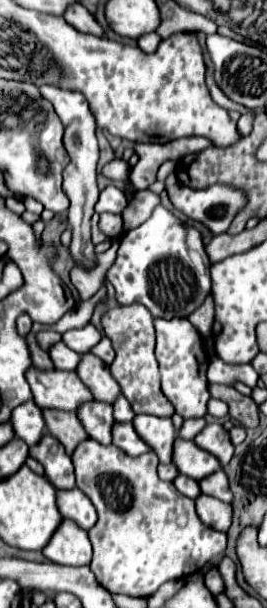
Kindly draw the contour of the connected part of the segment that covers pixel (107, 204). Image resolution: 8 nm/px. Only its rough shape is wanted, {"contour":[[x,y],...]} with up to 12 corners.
{"contour":[[106,186],[96,212],[122,214],[128,200],[118,186]]}

